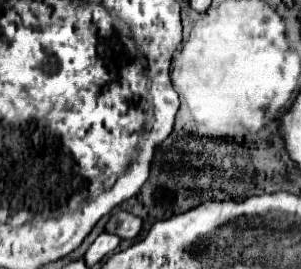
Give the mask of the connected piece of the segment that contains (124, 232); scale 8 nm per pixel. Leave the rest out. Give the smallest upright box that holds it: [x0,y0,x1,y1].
[105,209,141,239]

